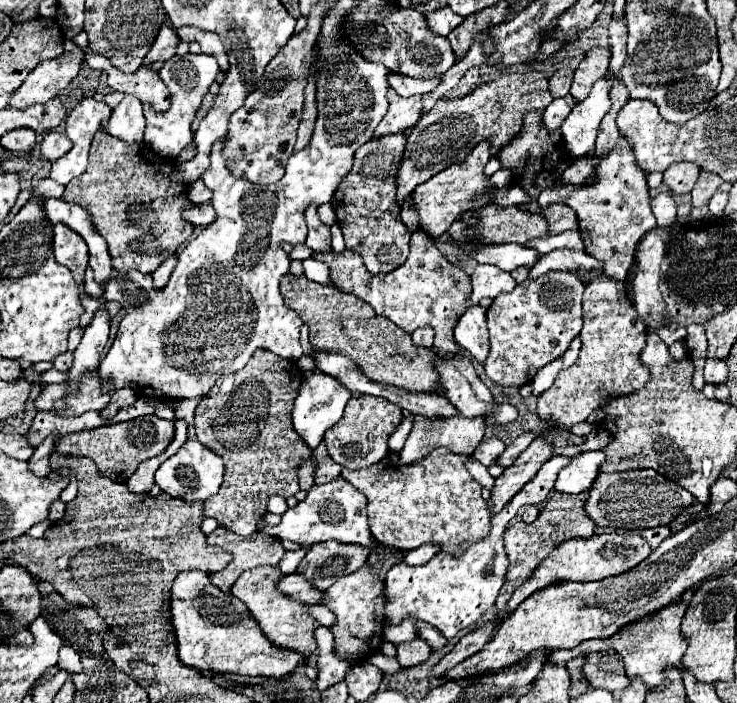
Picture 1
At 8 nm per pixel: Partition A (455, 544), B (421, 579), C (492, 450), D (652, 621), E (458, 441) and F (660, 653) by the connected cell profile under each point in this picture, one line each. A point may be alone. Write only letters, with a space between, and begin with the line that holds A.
A
B
C
D F
E

